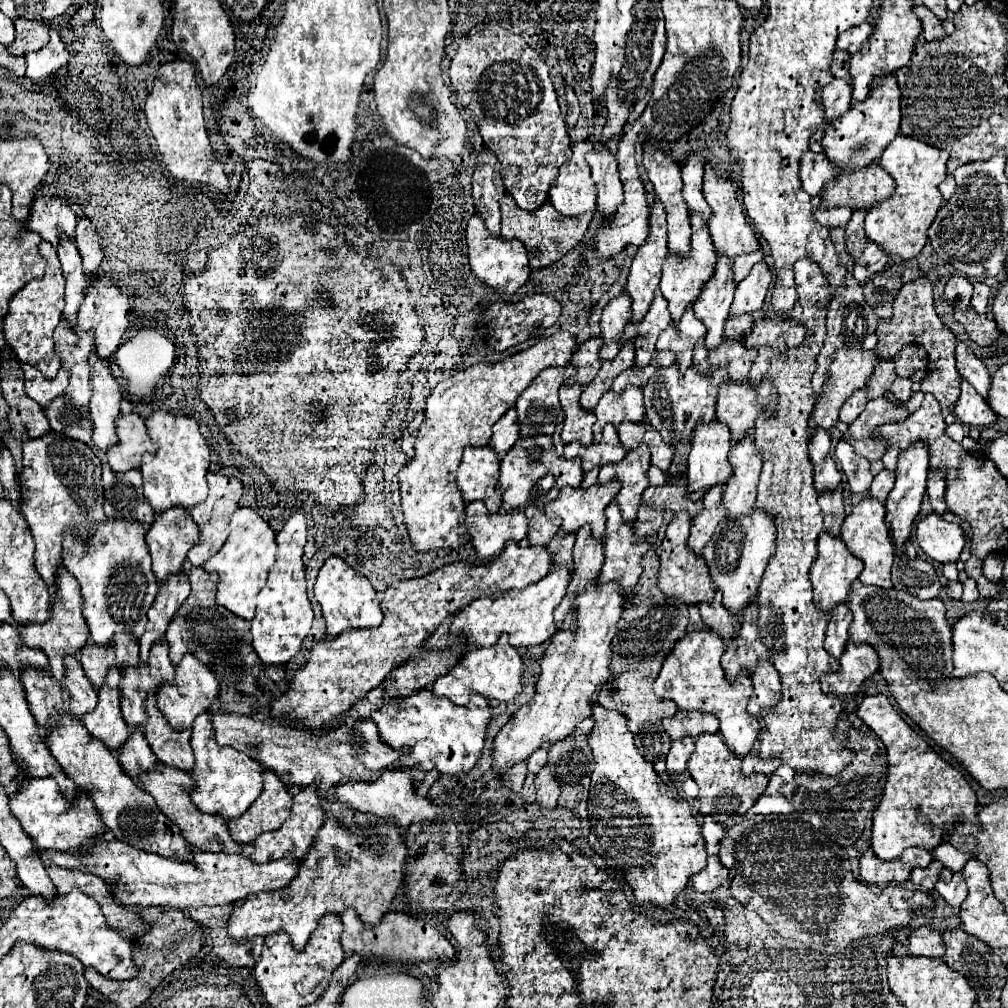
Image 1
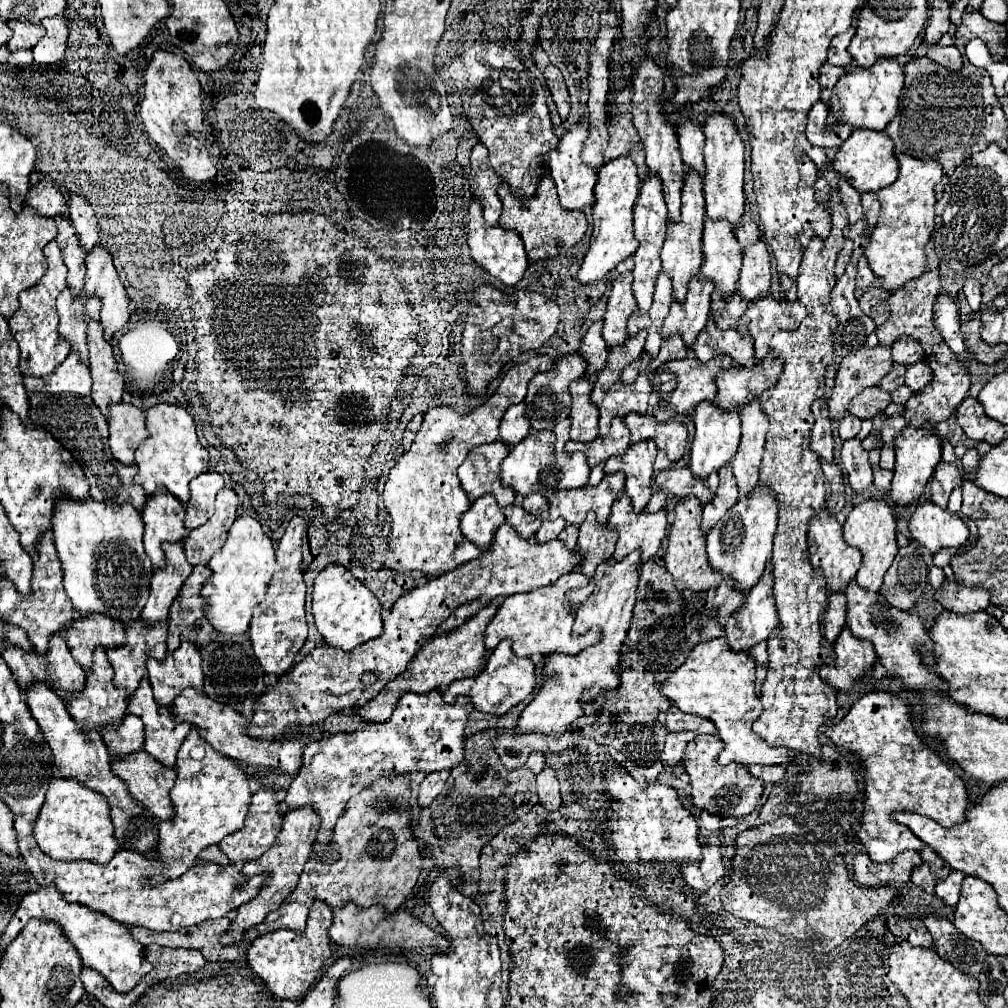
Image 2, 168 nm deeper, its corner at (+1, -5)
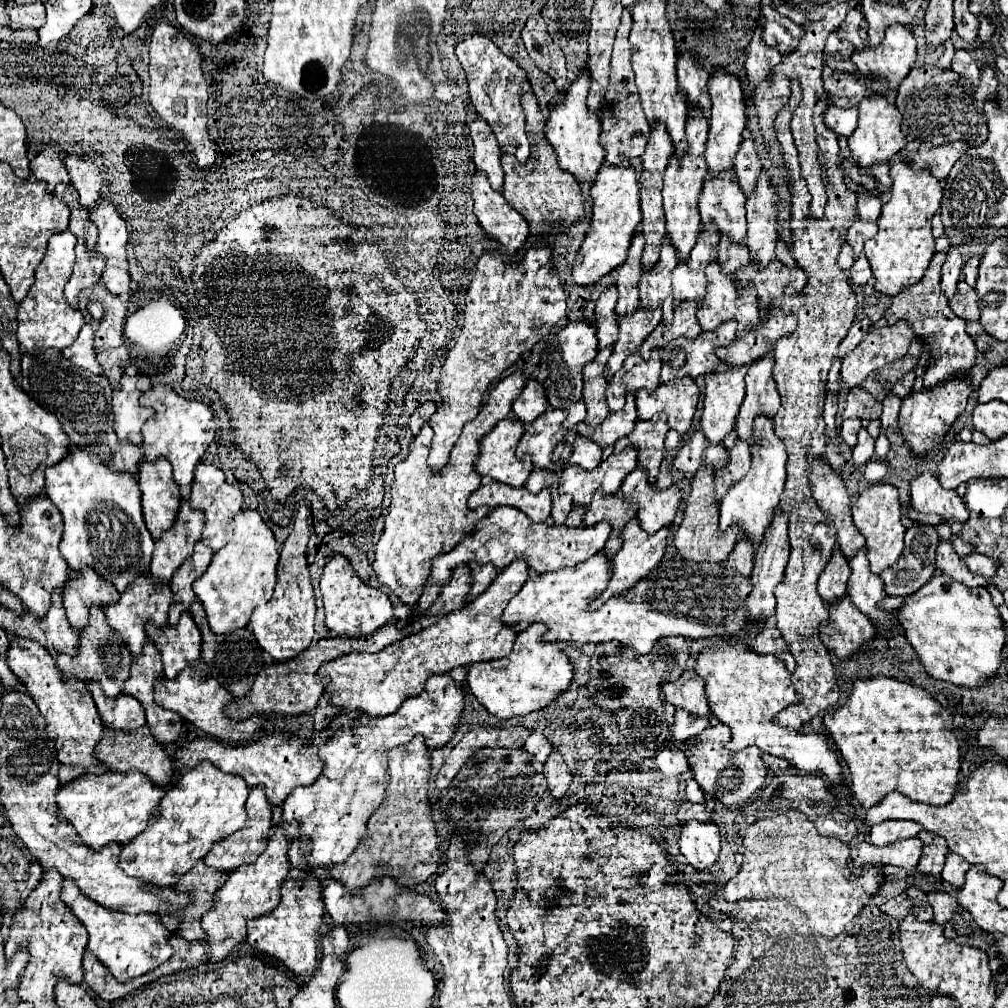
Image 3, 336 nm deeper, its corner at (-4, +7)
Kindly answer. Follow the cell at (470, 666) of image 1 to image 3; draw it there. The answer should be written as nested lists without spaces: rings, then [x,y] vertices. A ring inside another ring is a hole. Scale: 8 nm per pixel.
[[[533,623],[525,631],[521,631],[515,639],[513,651],[509,657],[487,661],[487,663],[473,663],[467,667],[465,683],[471,693],[499,719],[509,717],[523,717],[531,711],[547,707],[561,691],[567,689],[569,681],[573,679],[573,667],[567,655],[553,643],[543,641],[545,625]]]

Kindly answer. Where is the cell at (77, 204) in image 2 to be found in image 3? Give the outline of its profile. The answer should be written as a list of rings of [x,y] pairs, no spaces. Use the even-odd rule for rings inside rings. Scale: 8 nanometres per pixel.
[[[69,153],[65,157],[65,167],[69,171],[71,185],[79,193],[79,203],[87,211],[97,207],[97,201],[101,199],[101,173],[97,173],[97,165],[77,157],[75,153]]]

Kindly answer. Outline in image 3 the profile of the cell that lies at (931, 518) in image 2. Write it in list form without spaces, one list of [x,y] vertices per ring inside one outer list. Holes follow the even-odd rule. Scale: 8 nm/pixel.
[[[923,473],[911,483],[911,507],[919,513],[935,513],[945,521],[965,523],[969,513],[955,491],[945,491],[937,477]]]

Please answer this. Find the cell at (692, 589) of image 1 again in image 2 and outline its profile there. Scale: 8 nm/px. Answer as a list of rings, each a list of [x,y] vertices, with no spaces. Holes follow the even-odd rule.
[[[684,497],[676,505],[676,519],[674,519],[674,523],[670,527],[670,533],[668,533],[668,551],[666,551],[666,557],[664,557],[664,567],[672,573],[674,581],[680,581],[690,591],[714,589],[724,579],[708,563],[706,537],[700,529],[700,521],[702,521],[702,503],[696,497]]]

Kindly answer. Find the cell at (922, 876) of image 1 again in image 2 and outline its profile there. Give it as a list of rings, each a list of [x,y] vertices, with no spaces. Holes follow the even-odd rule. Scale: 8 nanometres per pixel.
[[[928,845],[920,849],[920,857],[922,857],[922,865],[912,871],[912,883],[922,887],[926,893],[934,893],[936,883],[949,875],[951,867]]]

